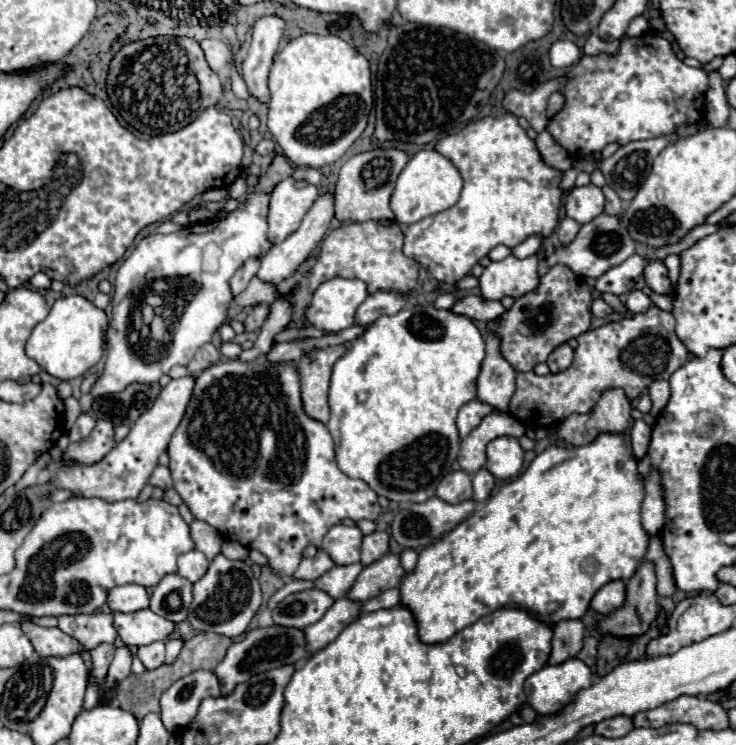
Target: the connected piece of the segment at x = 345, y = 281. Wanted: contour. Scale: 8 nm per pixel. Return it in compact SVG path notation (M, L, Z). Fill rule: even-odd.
M333 278L323 282L311 300L307 320L325 332L339 332L355 324L359 304L367 298L367 284L359 278Z

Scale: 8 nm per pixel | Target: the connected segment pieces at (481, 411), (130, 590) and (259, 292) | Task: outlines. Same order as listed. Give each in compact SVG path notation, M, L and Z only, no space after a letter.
M471 400L467 402L457 416L457 430L459 430L459 438L465 440L465 436L483 420L483 416L487 416L489 412L493 412L493 408L489 404L483 404L479 400Z
M139 584L115 586L109 590L107 604L113 612L137 612L149 608L149 594Z
M253 278L245 292L235 296L239 306L257 306L257 304L273 304L277 298L277 288L273 284L265 284L261 278Z

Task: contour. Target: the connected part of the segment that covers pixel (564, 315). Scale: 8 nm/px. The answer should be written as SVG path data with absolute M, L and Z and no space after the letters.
M553 266L541 278L541 284L535 292L517 298L511 310L505 310L497 320L487 322L487 332L495 334L501 342L503 358L513 366L515 372L529 372L539 362L545 362L547 356L569 338L577 338L579 334L589 330L591 324L591 290L567 268L567 266Z

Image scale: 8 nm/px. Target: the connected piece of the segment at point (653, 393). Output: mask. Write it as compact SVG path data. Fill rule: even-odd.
M659 380L659 382L653 382L651 386L649 386L649 396L651 396L651 402L653 402L653 406L651 406L651 416L657 416L663 408L665 408L665 404L667 404L667 400L669 400L669 392L671 392L671 388L669 388L669 384L665 382L665 380Z

